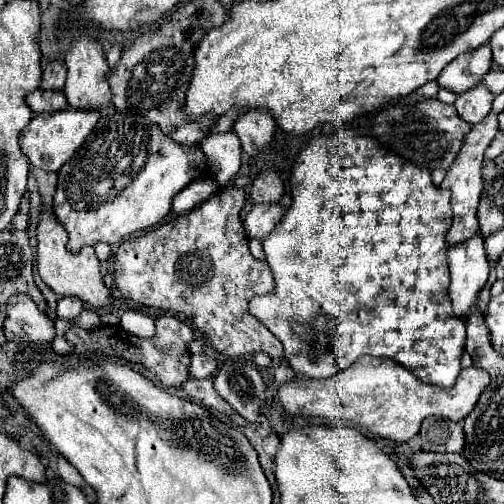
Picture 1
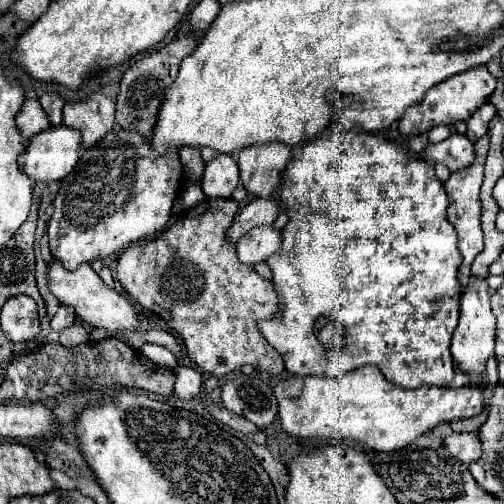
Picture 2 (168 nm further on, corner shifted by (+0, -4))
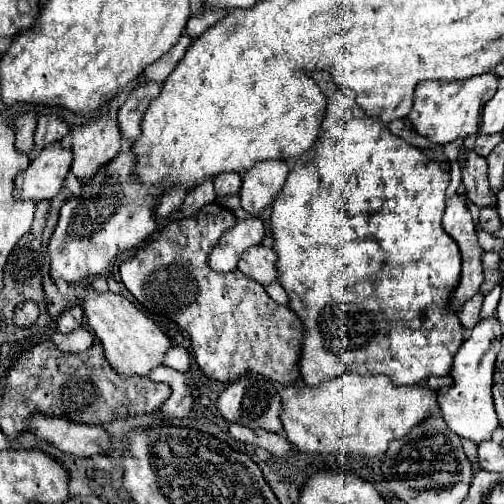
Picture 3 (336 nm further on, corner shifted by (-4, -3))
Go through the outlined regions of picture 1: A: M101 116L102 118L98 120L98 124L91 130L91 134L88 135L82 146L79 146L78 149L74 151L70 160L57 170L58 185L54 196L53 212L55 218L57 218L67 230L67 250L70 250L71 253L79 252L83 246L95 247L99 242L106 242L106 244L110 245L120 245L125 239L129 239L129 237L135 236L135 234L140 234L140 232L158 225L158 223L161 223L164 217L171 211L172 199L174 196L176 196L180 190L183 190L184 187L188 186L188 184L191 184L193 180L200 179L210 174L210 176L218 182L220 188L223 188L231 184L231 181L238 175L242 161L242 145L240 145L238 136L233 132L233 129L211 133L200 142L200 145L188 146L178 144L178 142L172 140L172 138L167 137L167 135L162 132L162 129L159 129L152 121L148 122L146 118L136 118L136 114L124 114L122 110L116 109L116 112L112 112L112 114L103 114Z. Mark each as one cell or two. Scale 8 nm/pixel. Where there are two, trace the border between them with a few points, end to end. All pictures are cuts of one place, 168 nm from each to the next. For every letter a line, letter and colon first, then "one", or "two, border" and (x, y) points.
A: two, border (199, 145), (198, 147), (206, 159), (210, 173)

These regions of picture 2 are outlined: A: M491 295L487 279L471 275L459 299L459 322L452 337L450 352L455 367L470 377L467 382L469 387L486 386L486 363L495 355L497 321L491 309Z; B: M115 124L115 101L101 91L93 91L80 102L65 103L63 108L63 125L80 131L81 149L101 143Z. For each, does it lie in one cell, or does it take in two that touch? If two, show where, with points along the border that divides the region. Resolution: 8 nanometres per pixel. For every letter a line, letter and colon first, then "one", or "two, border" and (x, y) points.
A: one
B: one

